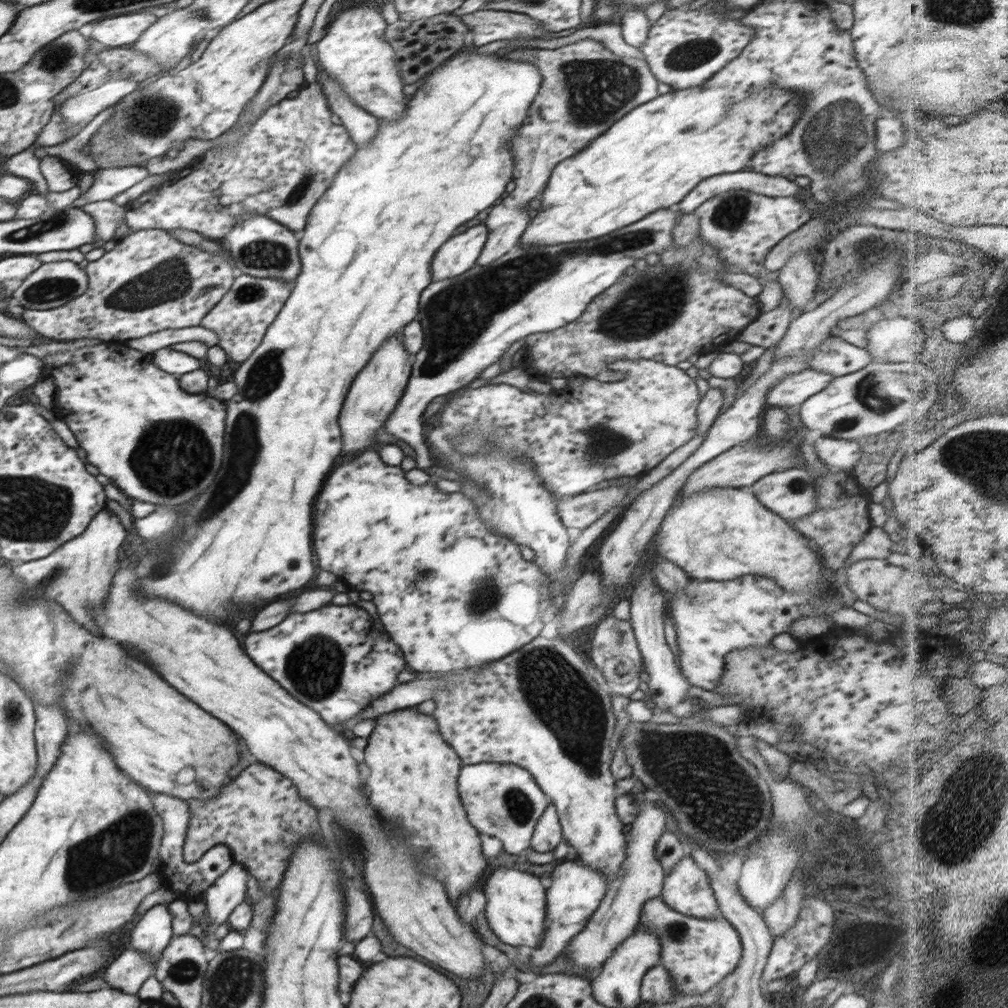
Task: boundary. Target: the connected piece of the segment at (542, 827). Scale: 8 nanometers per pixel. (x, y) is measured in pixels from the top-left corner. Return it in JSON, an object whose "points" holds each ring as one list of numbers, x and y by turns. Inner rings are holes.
{"points":[[550,803,535,826,531,838,531,849,537,853,547,853,554,851,560,842,563,842,563,830,559,823,557,810]]}

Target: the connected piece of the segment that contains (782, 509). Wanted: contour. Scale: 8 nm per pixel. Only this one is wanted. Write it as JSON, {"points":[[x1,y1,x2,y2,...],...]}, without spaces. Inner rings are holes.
{"points":[[796,466,763,476,753,484,753,493,766,509,794,526,798,520,809,516,818,508,817,488,818,486,814,484,814,476,806,469]]}

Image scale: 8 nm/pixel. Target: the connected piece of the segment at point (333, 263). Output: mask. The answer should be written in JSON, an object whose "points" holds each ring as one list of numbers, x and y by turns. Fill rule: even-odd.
{"points":[[468,44,464,50,460,50,460,52,456,53,454,58,450,58,450,60,445,60,442,64,438,65,433,72,430,72,430,75,426,77,426,79,422,79,422,84,420,85,419,89,412,95,410,100,407,101,407,109,405,115,398,120,389,120,388,122,380,122,379,129,377,130,376,136,374,140,368,145,363,146,362,148,358,148,357,151,354,153,354,156,351,158,350,161,344,164,343,168,338,171,338,174,333,178,331,182,330,188,324,192,322,198,318,200,318,202,312,207,310,214,306,220,306,227,304,231,299,233,299,258,301,261,301,271,299,275,294,280,294,285,292,286,290,297,286,300,286,303,281,308,281,311,278,313,278,316,274,319,274,322,270,324,268,330,265,332,264,338,262,342,254,349,254,352,248,357,248,360,245,360,240,364,240,368,233,372,231,379,236,383,236,394,230,398,230,400,226,401,227,406,227,415,225,418,225,433,224,433,224,466,220,468,220,472,218,472,218,478,216,478,216,482,212,484,212,488,210,490,206,490,202,493,192,504,192,508,188,510,188,514,184,514,184,522,180,522,180,530,178,530,178,536,182,536,182,538,174,538,172,534,166,536,166,540,160,541,158,544,143,544,141,545,141,550,139,554,141,555,140,561,134,565,135,567,135,574,137,574,137,579,135,580,135,588,141,591,141,594,150,594,150,596,157,596,157,598,165,598,174,604,178,604,178,606,182,606,184,610,190,610,190,612,194,612,194,614,198,614,198,616,206,616,206,618,214,618,214,620,230,620,232,618,232,614,238,610,238,606,240,604,256,604,256,602,262,602,262,600,274,600,274,598,278,598,278,596,282,596,282,594,288,594,288,592,292,592,292,590,298,590,298,588,302,588,304,584,308,584,312,578,314,578,314,574,316,572,316,568,314,568,314,562,312,562,312,550,313,550,313,516,312,516,312,504,314,504,314,500,316,500,316,496,318,496,318,492,322,490,322,484,324,484,324,480,326,480,326,476,330,474,330,470,334,468,334,460,341,456,342,452,342,440,343,436,340,436,340,428,338,428,338,412,342,410,342,402,344,402,344,398,346,398,346,394,348,394,348,388,350,388,350,384,354,380,354,377,358,375,360,370,364,369,364,366,368,364,368,360,372,358,372,354,379,349,379,346,382,346,384,342,386,342,391,336,396,336,409,322,414,321,419,314,419,301,420,295,422,295,422,291,428,287,428,285,432,282,432,272,431,272,431,264,432,260,434,259,434,254,437,254,437,250,440,249,452,236,454,236,454,230,456,230,459,226,462,226,468,220,472,220,472,218,476,218,480,212,486,210,486,208,490,208,493,202,496,202,502,193,506,190,506,184,510,182,510,178,513,178,513,168,514,168,514,159,513,154,511,153,511,146,513,145,513,136,517,133,518,127,524,122,524,118,526,118,526,114,528,112,528,106,532,104,532,100,536,98,536,94,538,94,540,90,540,84,542,84,542,75,538,72,536,66,533,65,532,62,525,62,518,59,510,59,503,57,493,57,494,54,488,55,478,55,475,53,477,47,474,47]]}

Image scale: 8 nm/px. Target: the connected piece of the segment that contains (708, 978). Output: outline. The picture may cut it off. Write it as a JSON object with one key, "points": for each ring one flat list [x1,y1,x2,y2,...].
{"points":[[661,896,645,901,637,926,647,926,661,946,660,964,669,972,680,995,698,995,726,978,742,958,738,931,723,917,694,918,672,910]]}

